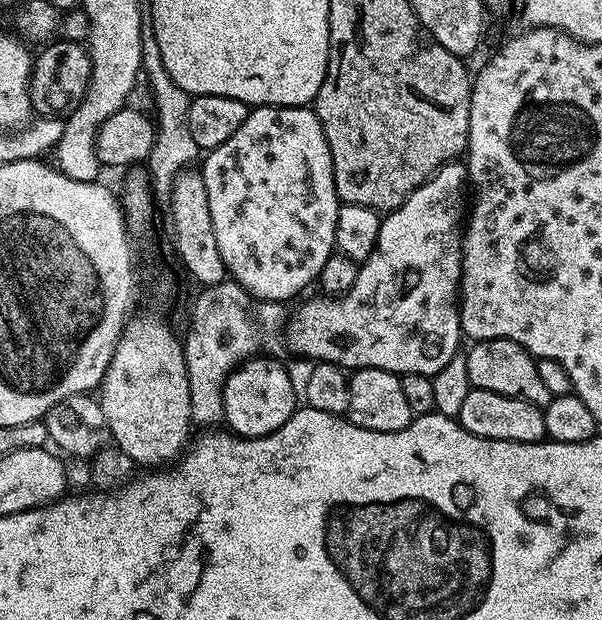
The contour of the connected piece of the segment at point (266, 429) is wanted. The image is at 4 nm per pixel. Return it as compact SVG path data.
M249 358L233 369L224 384L224 421L235 435L245 438L265 436L282 426L298 407L298 388L276 360Z

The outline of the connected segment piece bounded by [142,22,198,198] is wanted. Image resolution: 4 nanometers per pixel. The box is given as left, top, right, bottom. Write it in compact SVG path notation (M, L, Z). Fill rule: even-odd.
M145 23L142 30L142 76L148 79L148 88L152 91L152 100L156 103L154 120L156 123L156 141L146 161L150 187L157 197L166 198L170 194L172 180L182 169L189 167L198 155L194 137L190 135L190 97L166 74L166 66L162 62L162 50L158 50L158 38L154 38L154 26Z

